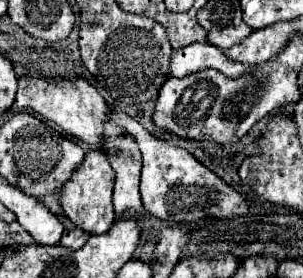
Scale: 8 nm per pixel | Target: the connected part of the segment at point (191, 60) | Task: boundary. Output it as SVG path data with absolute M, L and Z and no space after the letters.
M191 43L189 47L185 47L181 51L173 51L169 75L185 77L193 71L201 71L207 67L217 69L223 75L237 79L239 75L245 75L253 65L233 63L231 59L227 59L227 55L223 51L219 51L219 47L215 47L211 43Z

